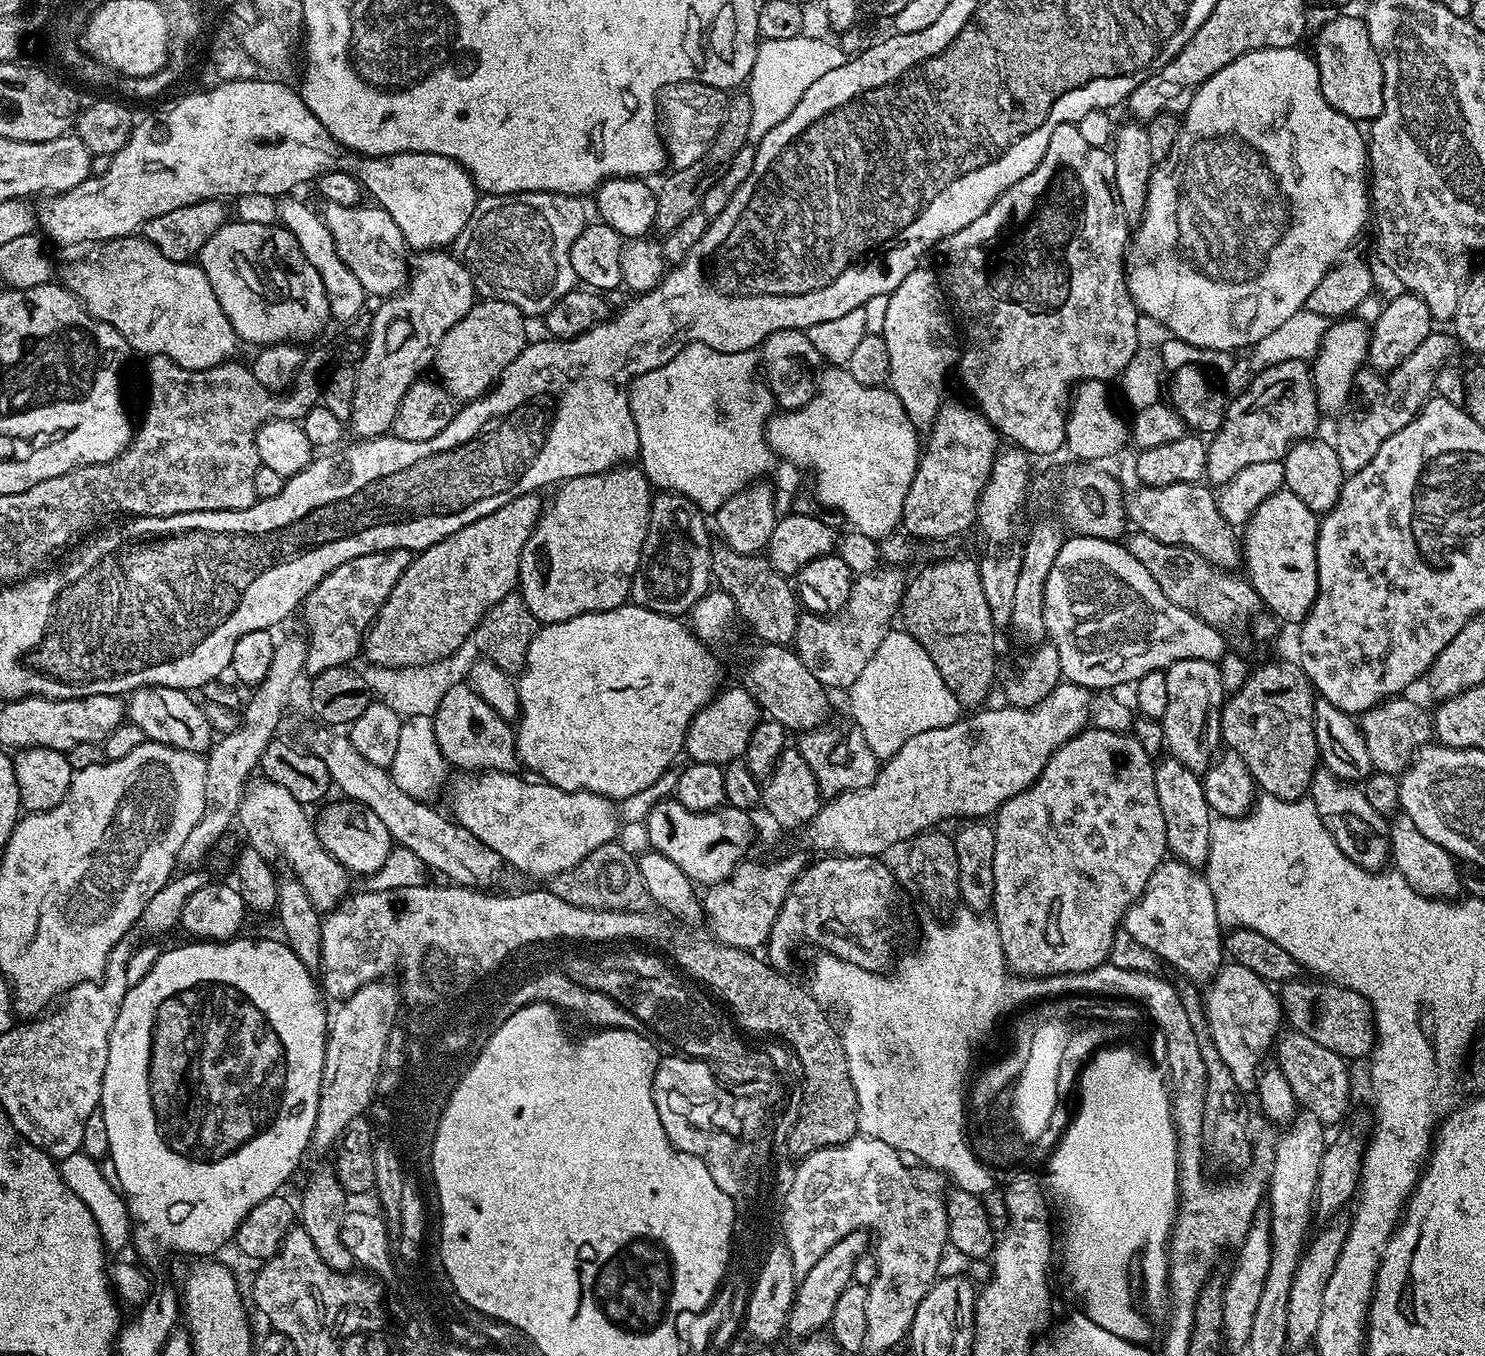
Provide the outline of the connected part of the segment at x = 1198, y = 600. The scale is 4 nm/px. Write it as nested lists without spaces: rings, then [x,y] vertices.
[[[1139,530],[1133,533],[1126,540],[1128,552],[1134,554],[1134,558],[1138,558],[1146,570],[1150,570],[1154,582],[1158,582],[1158,590],[1162,590],[1162,594],[1166,594],[1174,606],[1195,612],[1208,623],[1224,630],[1246,622],[1248,624],[1261,611],[1260,596],[1243,575],[1235,576],[1235,571],[1211,564],[1205,556],[1182,544],[1158,542],[1158,538],[1150,538],[1150,534]]]

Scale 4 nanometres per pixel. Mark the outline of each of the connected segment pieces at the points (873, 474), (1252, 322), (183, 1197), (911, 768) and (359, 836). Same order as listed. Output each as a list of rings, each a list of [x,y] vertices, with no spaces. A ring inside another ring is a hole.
[[[844,366],[825,367],[819,373],[816,392],[810,402],[793,412],[780,410],[769,416],[764,438],[779,459],[781,456],[796,468],[812,471],[816,479],[816,499],[825,509],[841,512],[855,531],[883,538],[901,527],[906,494],[920,463],[922,440],[902,402],[887,387],[862,386],[862,382],[856,381]]]
[[[1299,47],[1295,48],[1260,48],[1257,52],[1248,52],[1244,56],[1240,56],[1234,62],[1230,62],[1226,66],[1222,66],[1222,70],[1218,70],[1213,74],[1204,85],[1196,91],[1194,98],[1190,102],[1190,106],[1182,114],[1184,120],[1180,124],[1180,129],[1174,134],[1174,140],[1179,147],[1170,150],[1168,156],[1163,161],[1157,163],[1152,169],[1152,177],[1148,183],[1148,197],[1146,198],[1146,206],[1144,207],[1144,219],[1141,223],[1135,225],[1134,231],[1130,236],[1130,243],[1126,253],[1126,279],[1128,281],[1128,293],[1132,295],[1132,301],[1136,303],[1137,309],[1141,313],[1149,315],[1150,318],[1157,319],[1158,322],[1168,328],[1169,333],[1175,339],[1186,342],[1195,348],[1209,348],[1215,352],[1231,352],[1235,353],[1236,348],[1251,349],[1258,341],[1275,330],[1282,322],[1291,318],[1294,314],[1303,309],[1306,298],[1310,298],[1310,290],[1314,290],[1314,286],[1318,286],[1318,282],[1322,282],[1322,278],[1332,269],[1333,264],[1345,255],[1344,252],[1356,240],[1356,235],[1364,228],[1364,223],[1370,220],[1370,161],[1368,159],[1368,145],[1366,136],[1360,133],[1361,125],[1357,121],[1347,117],[1346,114],[1339,113],[1338,110],[1331,108],[1327,104],[1326,98],[1318,94],[1318,88],[1315,83],[1308,84],[1308,66],[1310,70],[1310,56],[1306,51],[1300,52]],[[1236,219],[1236,232],[1232,232],[1231,220]]]
[[[233,938],[223,942],[188,942],[181,948],[172,948],[161,951],[160,957],[154,962],[153,969],[143,978],[142,982],[129,987],[126,998],[122,1002],[122,1010],[118,1010],[118,1018],[114,1022],[114,1030],[110,1030],[110,1050],[106,1058],[106,1074],[102,1078],[102,1094],[100,1095],[99,1112],[106,1118],[106,1131],[110,1137],[110,1150],[108,1156],[112,1160],[111,1171],[114,1173],[115,1183],[125,1200],[128,1201],[128,1214],[132,1218],[134,1225],[134,1248],[136,1252],[145,1260],[143,1263],[156,1264],[160,1256],[167,1252],[181,1252],[184,1256],[196,1256],[192,1258],[208,1258],[216,1252],[224,1243],[231,1241],[235,1237],[238,1226],[250,1210],[258,1202],[262,1202],[265,1196],[273,1195],[274,1190],[280,1190],[284,1183],[292,1176],[292,1171],[300,1164],[300,1159],[304,1156],[304,1151],[309,1151],[312,1142],[312,1131],[314,1122],[318,1114],[318,1098],[320,1097],[320,1083],[322,1082],[322,1070],[324,1069],[324,1046],[328,1035],[330,1023],[330,1012],[324,1009],[322,999],[322,988],[318,983],[317,977],[299,961],[298,955],[288,947],[283,939],[278,940],[244,940],[245,938]]]
[[[1062,682],[1057,686],[1054,690],[1050,692],[1049,697],[1044,698],[1042,702],[1038,702],[1038,706],[1034,706],[1033,708],[1013,708],[1011,706],[1003,706],[1004,708],[988,708],[985,707],[983,710],[985,712],[980,712],[977,716],[968,716],[965,715],[963,718],[956,720],[950,726],[938,726],[938,730],[922,730],[922,734],[914,734],[914,738],[910,738],[907,742],[896,751],[896,753],[891,756],[888,760],[883,761],[882,767],[877,771],[876,777],[874,778],[874,782],[870,786],[866,786],[862,790],[858,790],[857,792],[843,792],[841,796],[833,796],[827,802],[821,803],[820,809],[818,810],[818,814],[813,818],[812,821],[809,822],[808,825],[803,829],[802,835],[808,839],[808,844],[812,848],[817,848],[820,851],[820,854],[840,854],[846,856],[874,856],[877,858],[883,857],[885,854],[884,851],[887,848],[892,848],[895,844],[903,845],[905,842],[912,839],[913,836],[917,836],[919,832],[923,832],[925,830],[935,829],[937,826],[943,825],[940,824],[943,820],[948,820],[951,816],[964,816],[960,818],[988,818],[991,817],[997,810],[1000,809],[1000,805],[1006,803],[1010,798],[1014,798],[1014,794],[1018,794],[1022,790],[1026,790],[1037,778],[1042,774],[1042,770],[1046,766],[1046,762],[1052,755],[1054,754],[1054,750],[1058,750],[1061,748],[1066,742],[1070,742],[1070,738],[1074,738],[1078,733],[1084,731],[1085,728],[1089,727],[1090,724],[1090,709],[1092,706],[1092,701],[1094,699],[1093,693],[1089,691],[1087,688],[1078,688],[1074,684],[1070,684],[1067,682]]]
[[[340,798],[337,804],[327,804],[319,809],[320,817],[314,823],[315,834],[325,853],[343,864],[349,873],[356,875],[357,872],[361,878],[373,876],[378,870],[382,870],[394,847],[393,838],[382,823],[382,818],[378,818],[378,814],[371,812],[364,804],[357,804],[347,798]]]

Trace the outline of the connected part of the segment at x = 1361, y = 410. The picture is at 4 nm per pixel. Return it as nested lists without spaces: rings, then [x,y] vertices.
[[[1434,330],[1418,345],[1418,350],[1414,350],[1414,354],[1410,354],[1410,358],[1403,360],[1393,372],[1378,372],[1371,366],[1357,372],[1352,380],[1350,407],[1339,417],[1341,420],[1336,424],[1334,437],[1338,459],[1345,474],[1362,470],[1362,466],[1378,454],[1378,446],[1382,446],[1390,434],[1398,434],[1402,426],[1416,417],[1430,399],[1430,374],[1445,367],[1456,348],[1458,341],[1455,335],[1448,333],[1447,336],[1440,330]]]

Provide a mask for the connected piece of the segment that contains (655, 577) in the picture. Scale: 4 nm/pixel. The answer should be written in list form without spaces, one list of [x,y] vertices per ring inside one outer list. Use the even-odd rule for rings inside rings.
[[[660,490],[653,495],[646,542],[640,551],[640,564],[632,579],[631,603],[664,616],[680,618],[691,613],[692,607],[707,594],[714,580],[714,544],[708,541],[708,528],[704,520],[705,513],[680,492]]]

